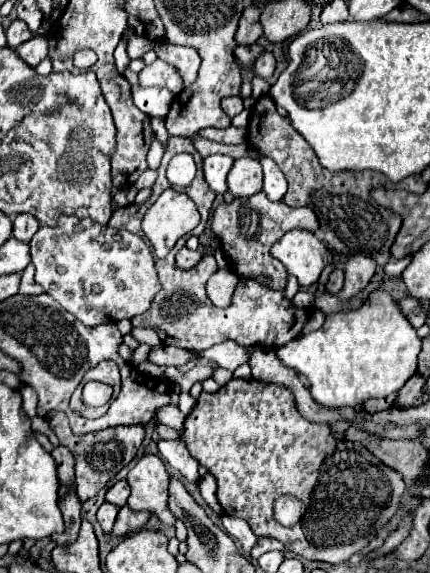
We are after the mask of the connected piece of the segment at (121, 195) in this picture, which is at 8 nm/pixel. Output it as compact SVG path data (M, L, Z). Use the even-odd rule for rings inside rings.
M130 185L127 188L120 188L114 195L113 200L117 204L118 208L128 206L133 203L135 196L138 193L138 189L134 185ZM130 190L130 191L125 191Z

